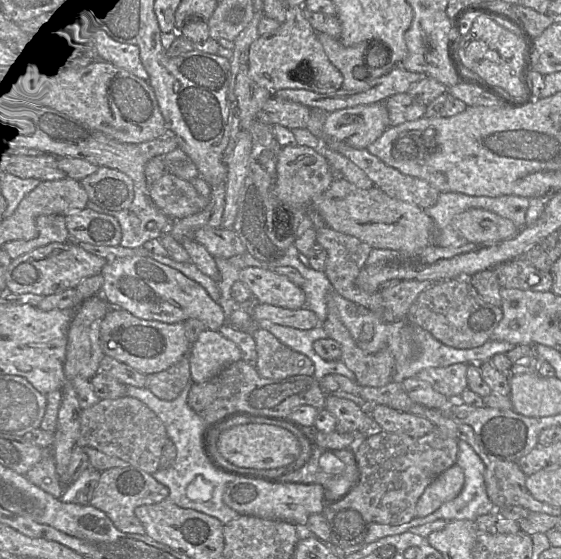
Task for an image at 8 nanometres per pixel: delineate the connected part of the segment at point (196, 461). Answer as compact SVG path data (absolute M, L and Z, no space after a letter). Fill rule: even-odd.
M188 382L181 393L172 401L157 398L148 388L127 386L125 395L143 402L163 423L167 436L176 447L176 458L166 469L158 469L153 478L169 489L168 498L182 508L194 509L217 518L223 525L240 514L227 506L223 494L235 477L216 469L205 451L206 428L203 419L188 405L188 394L194 383Z

